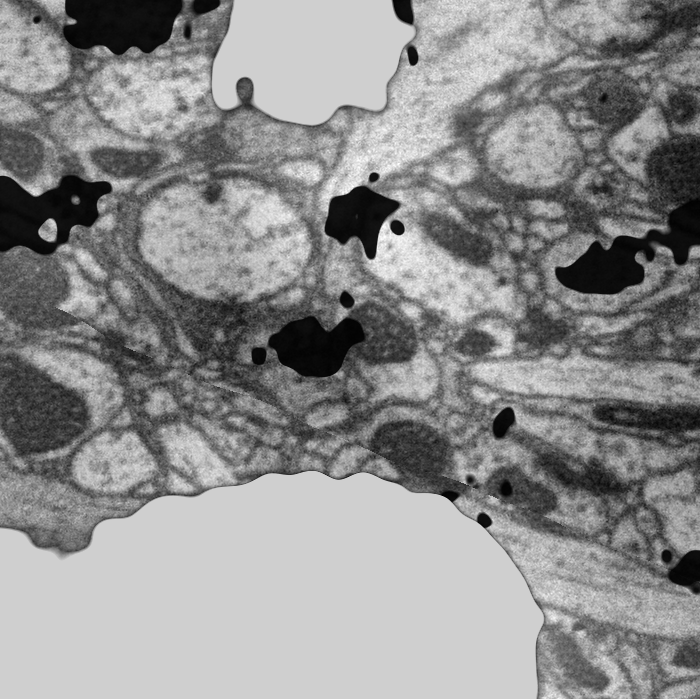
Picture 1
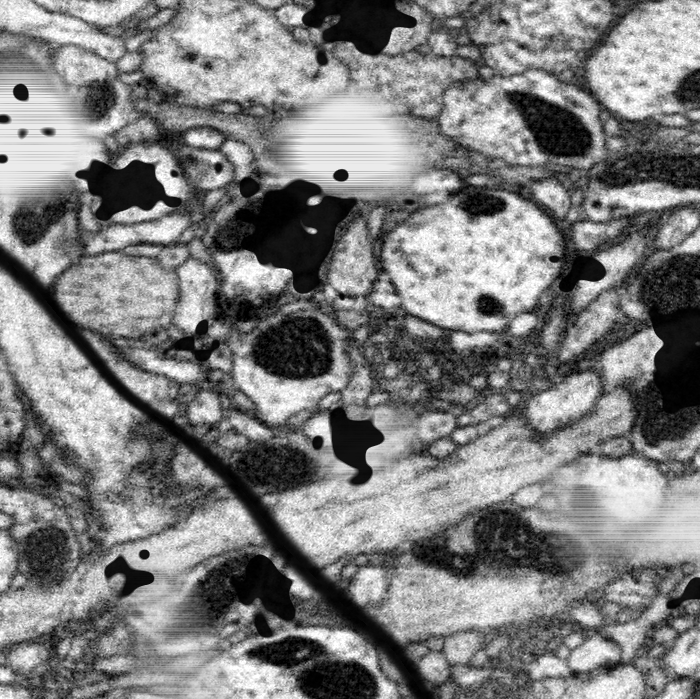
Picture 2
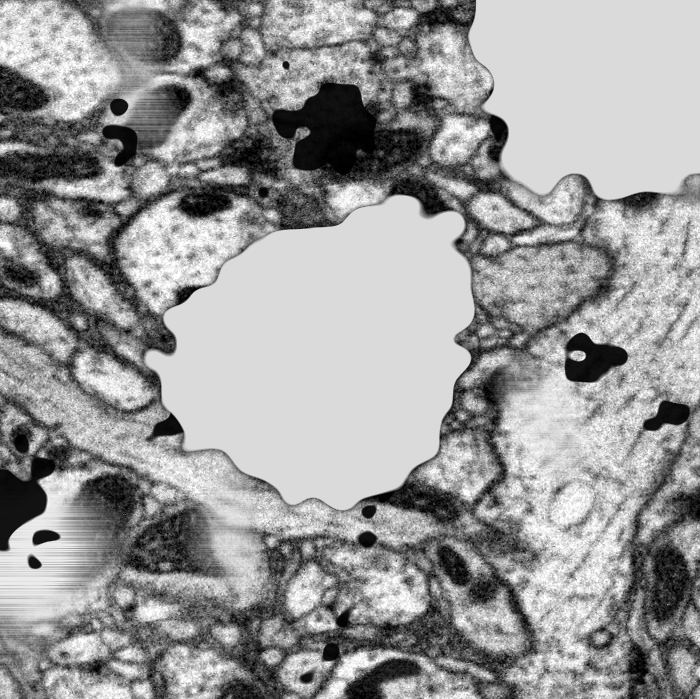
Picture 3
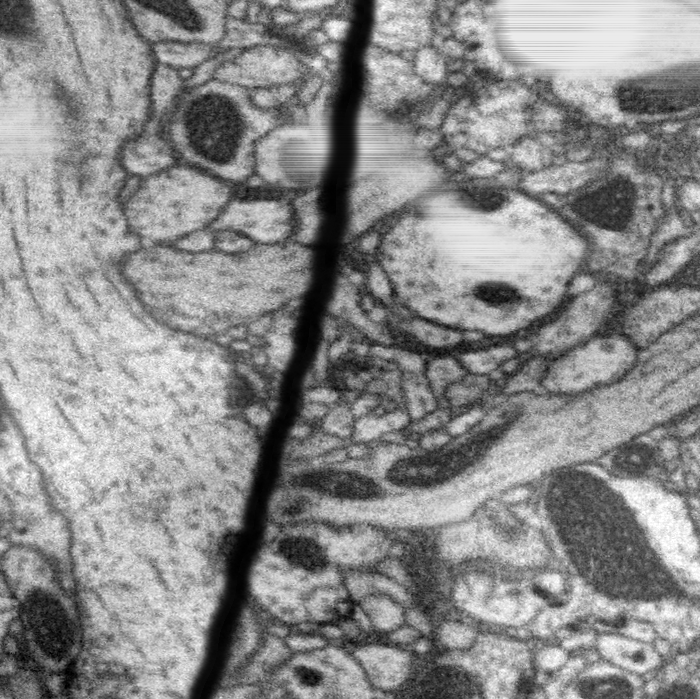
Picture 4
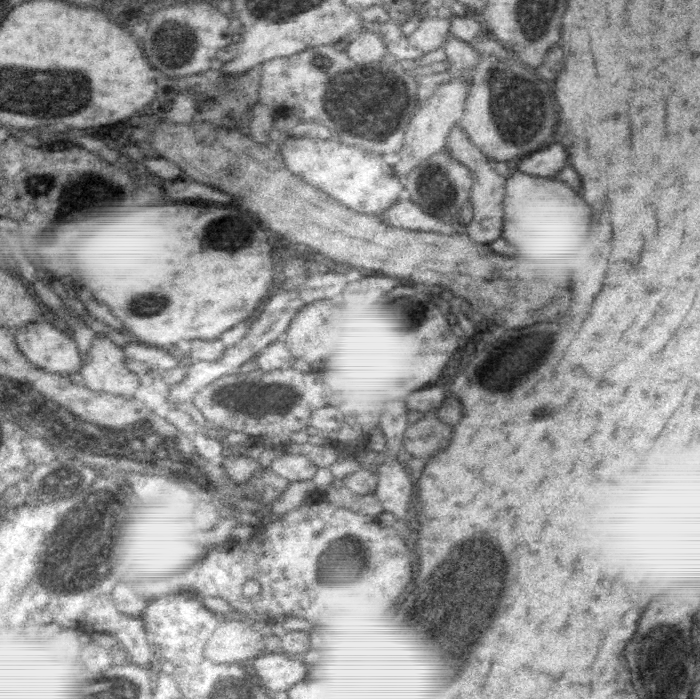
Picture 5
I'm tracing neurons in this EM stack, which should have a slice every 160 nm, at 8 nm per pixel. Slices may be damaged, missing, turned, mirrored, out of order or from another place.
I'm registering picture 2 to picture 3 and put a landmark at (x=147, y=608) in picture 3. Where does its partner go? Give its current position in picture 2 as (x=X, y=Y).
(x=543, y=616)

